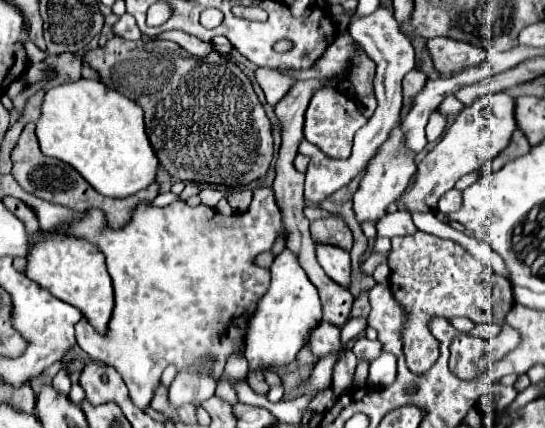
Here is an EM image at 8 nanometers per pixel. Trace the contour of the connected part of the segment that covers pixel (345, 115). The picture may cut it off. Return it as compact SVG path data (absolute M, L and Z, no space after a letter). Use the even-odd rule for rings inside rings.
M321 88L315 93L305 112L303 136L311 144L315 144L321 152L325 152L329 158L349 158L353 136L365 122L367 118L359 114L353 98L341 96L339 90L329 88L329 100L325 100L325 88ZM325 101L329 101L329 105Z

